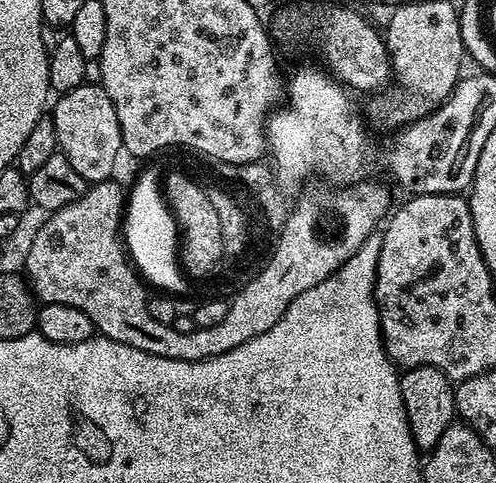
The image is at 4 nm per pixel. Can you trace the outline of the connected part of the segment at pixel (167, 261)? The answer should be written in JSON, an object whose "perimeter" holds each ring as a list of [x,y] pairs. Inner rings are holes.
{"perimeter":[[[146,165],[130,187],[123,214],[123,242],[130,261],[144,281],[157,287],[154,289],[180,296],[187,288],[188,279],[179,263],[179,233],[173,213],[164,201],[162,178],[163,172],[157,167]]]}

